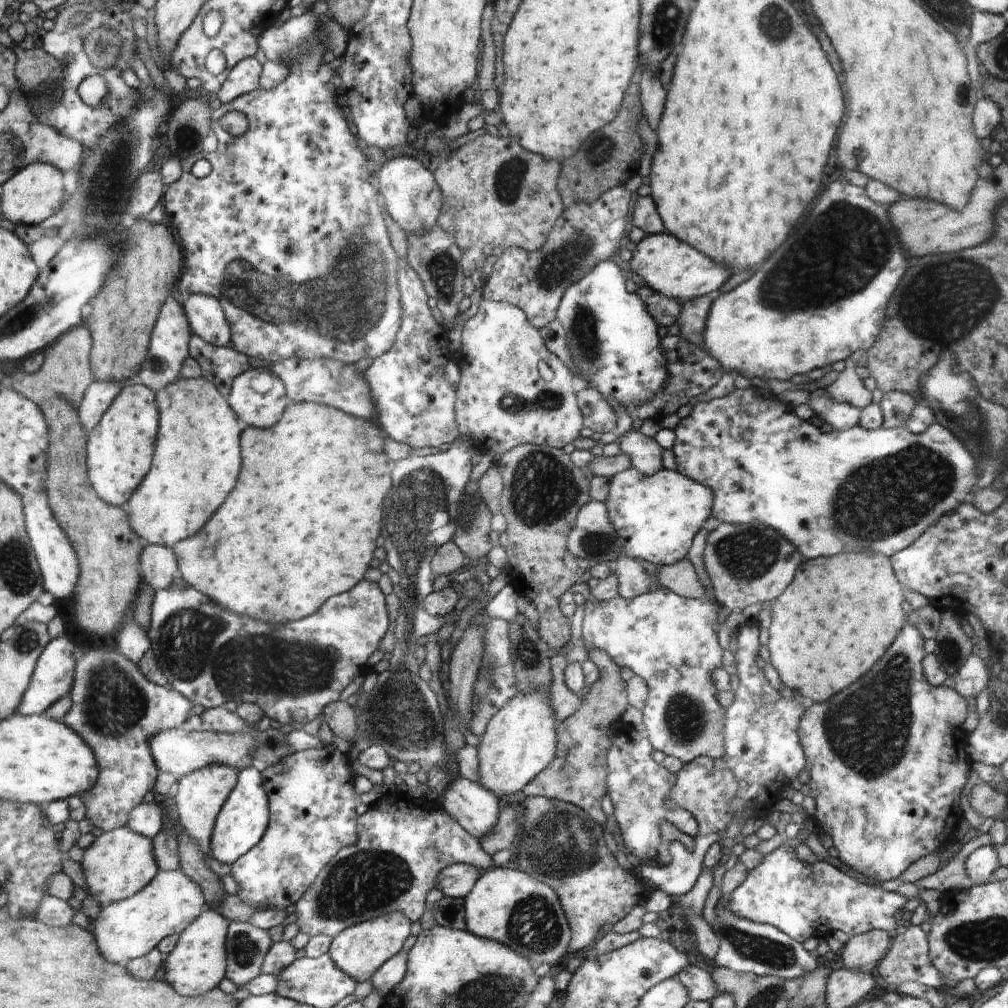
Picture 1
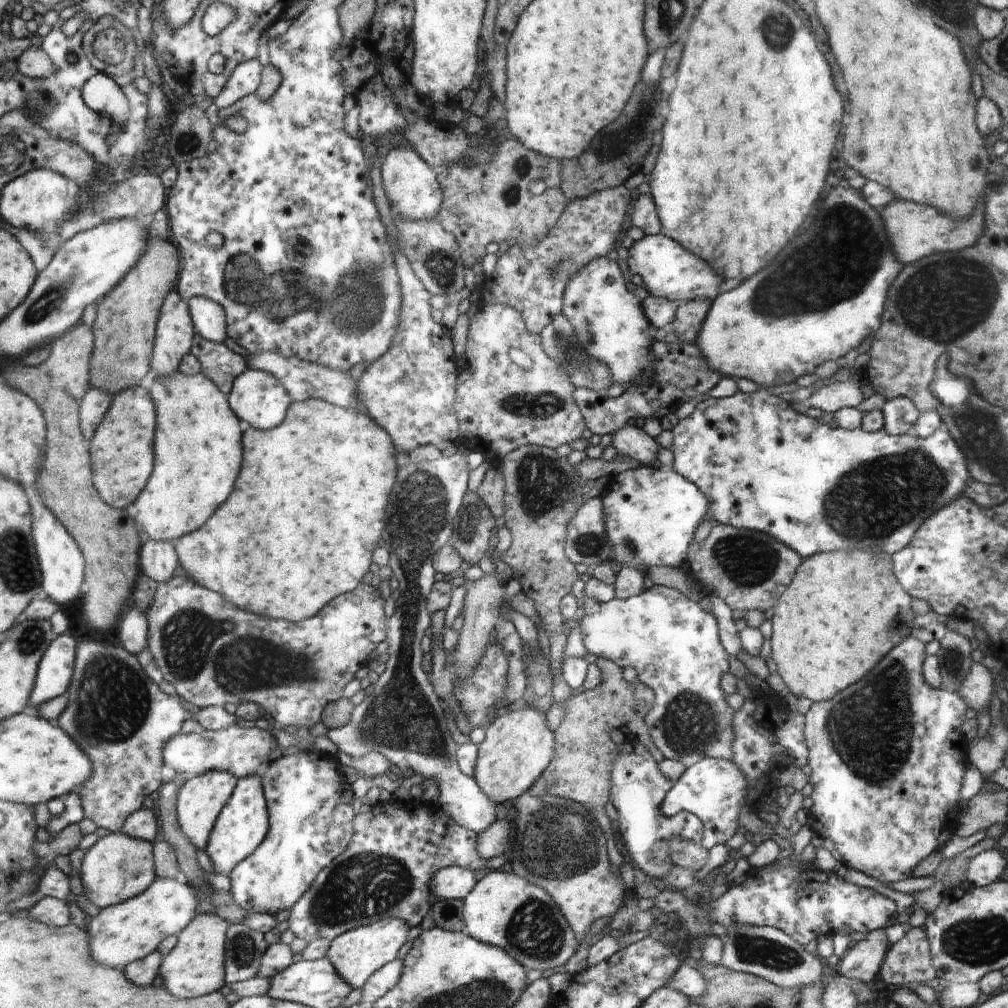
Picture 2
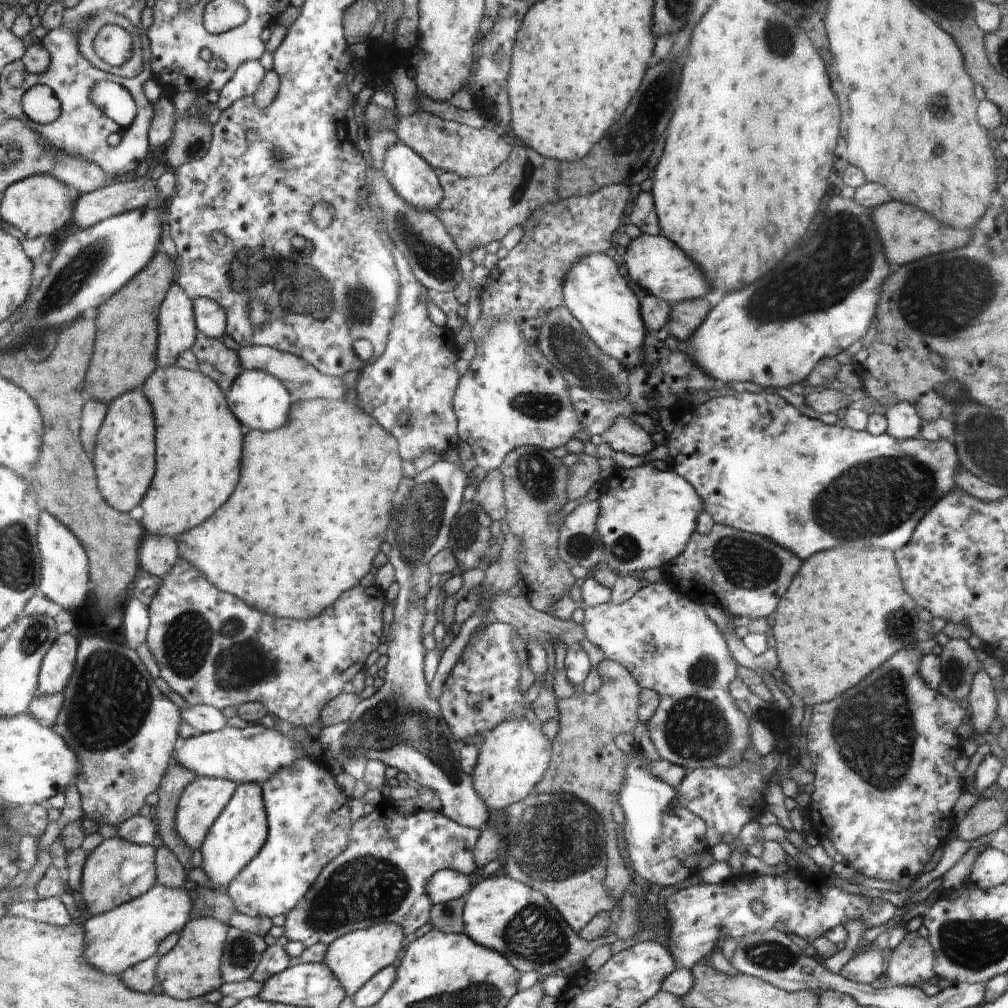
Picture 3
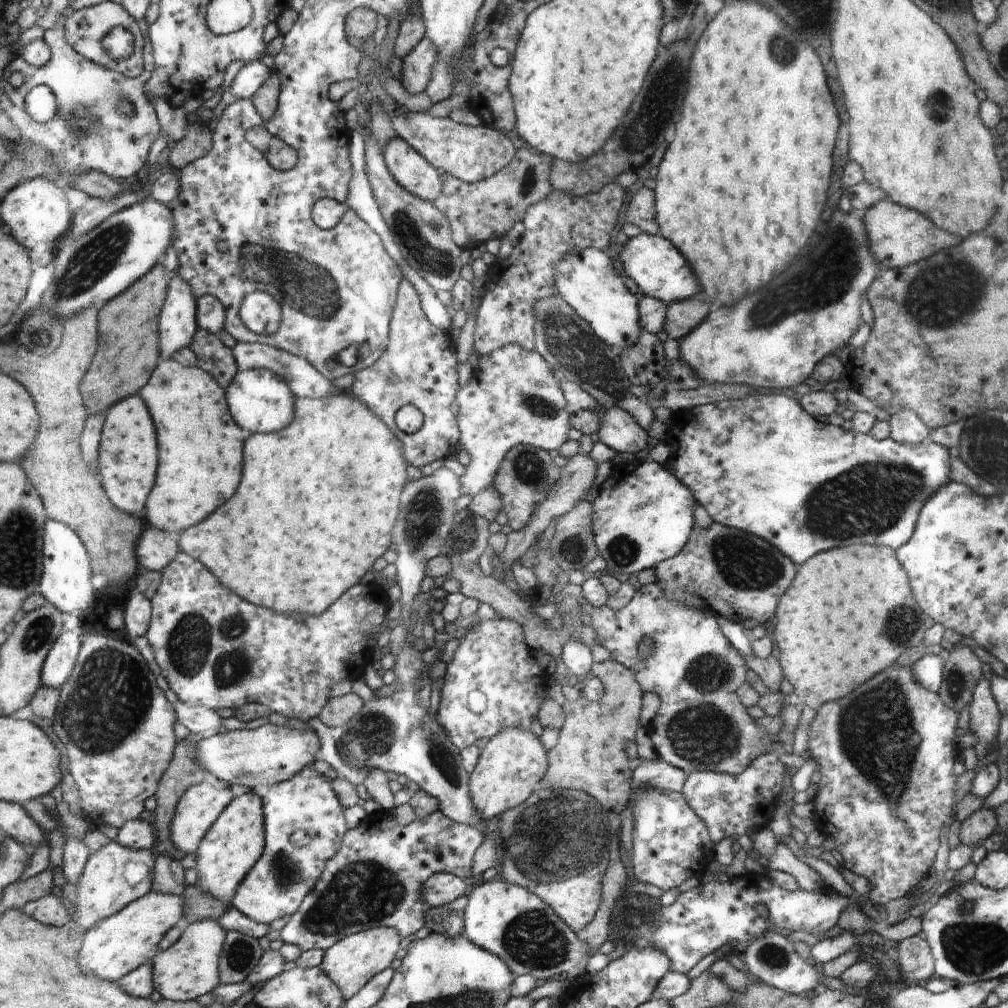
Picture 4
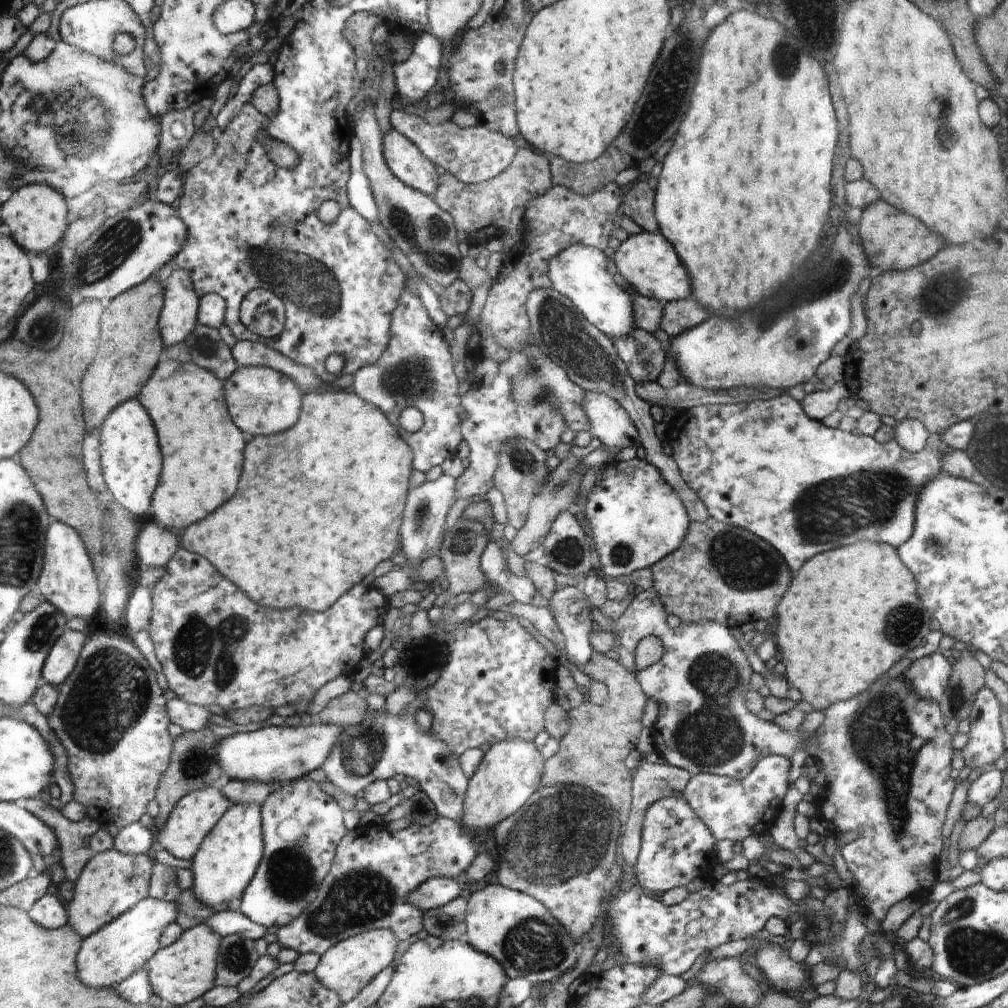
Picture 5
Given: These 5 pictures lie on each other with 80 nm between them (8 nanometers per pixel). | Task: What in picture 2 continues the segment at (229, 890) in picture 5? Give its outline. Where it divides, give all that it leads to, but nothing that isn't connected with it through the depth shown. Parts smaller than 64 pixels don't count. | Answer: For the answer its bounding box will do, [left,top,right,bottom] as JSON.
[206,776,271,875]

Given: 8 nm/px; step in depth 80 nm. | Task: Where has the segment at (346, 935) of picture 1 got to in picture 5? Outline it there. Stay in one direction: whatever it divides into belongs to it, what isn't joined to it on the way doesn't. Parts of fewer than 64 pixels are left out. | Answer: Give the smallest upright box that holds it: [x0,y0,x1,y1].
[313,929,398,1004]

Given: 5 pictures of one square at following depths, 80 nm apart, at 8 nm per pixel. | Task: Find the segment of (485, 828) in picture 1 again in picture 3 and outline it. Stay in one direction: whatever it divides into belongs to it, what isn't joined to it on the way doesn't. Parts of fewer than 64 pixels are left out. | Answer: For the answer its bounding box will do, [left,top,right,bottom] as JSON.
[317,462,490,827]

